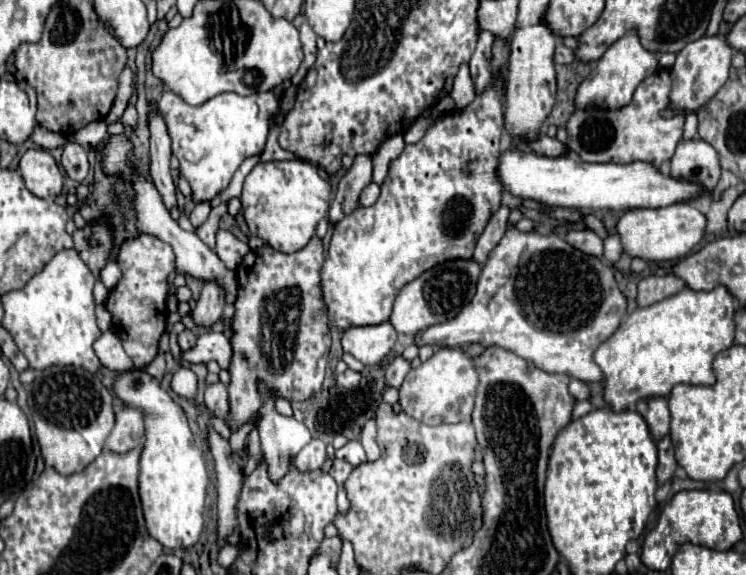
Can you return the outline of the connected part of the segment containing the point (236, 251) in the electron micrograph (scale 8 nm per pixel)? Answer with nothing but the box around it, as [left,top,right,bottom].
[217,230,249,270]

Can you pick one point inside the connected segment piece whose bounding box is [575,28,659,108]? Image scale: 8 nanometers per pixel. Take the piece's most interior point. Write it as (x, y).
(620, 70)

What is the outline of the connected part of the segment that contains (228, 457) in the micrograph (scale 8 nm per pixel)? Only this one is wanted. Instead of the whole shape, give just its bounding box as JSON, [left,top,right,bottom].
[209,422,241,546]

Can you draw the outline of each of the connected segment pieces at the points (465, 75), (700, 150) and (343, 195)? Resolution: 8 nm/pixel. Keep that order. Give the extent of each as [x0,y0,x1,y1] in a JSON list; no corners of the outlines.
[[451,64,475,110],[671,140,721,190],[327,156,371,224]]

